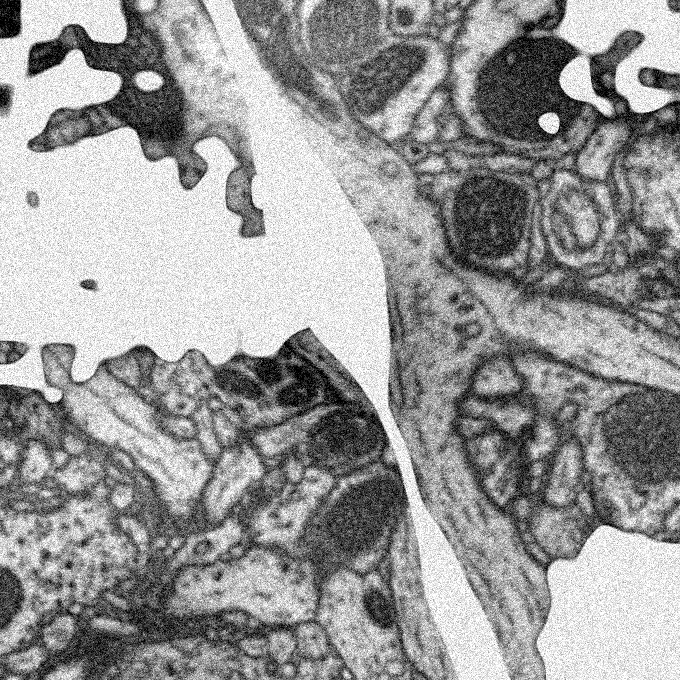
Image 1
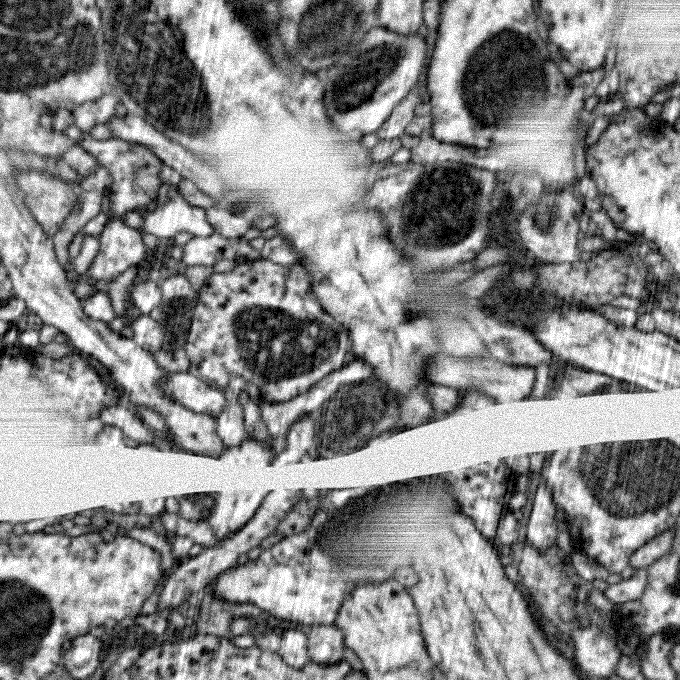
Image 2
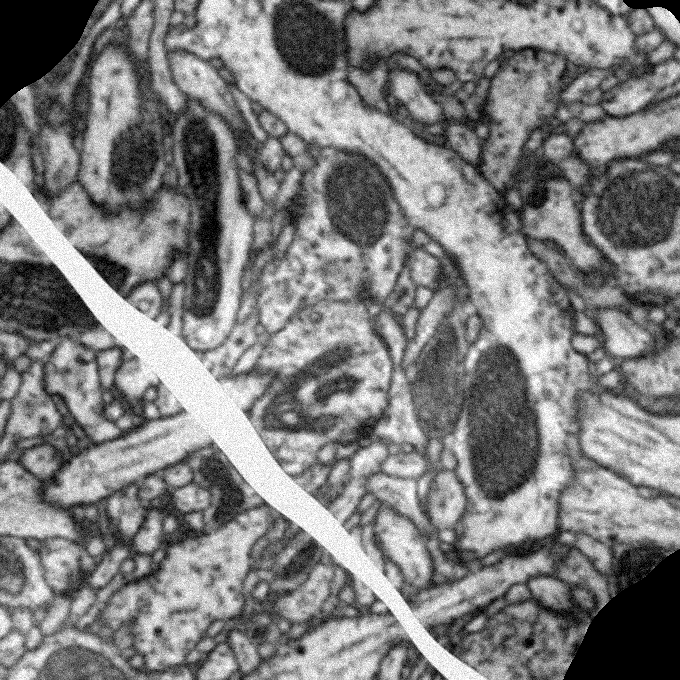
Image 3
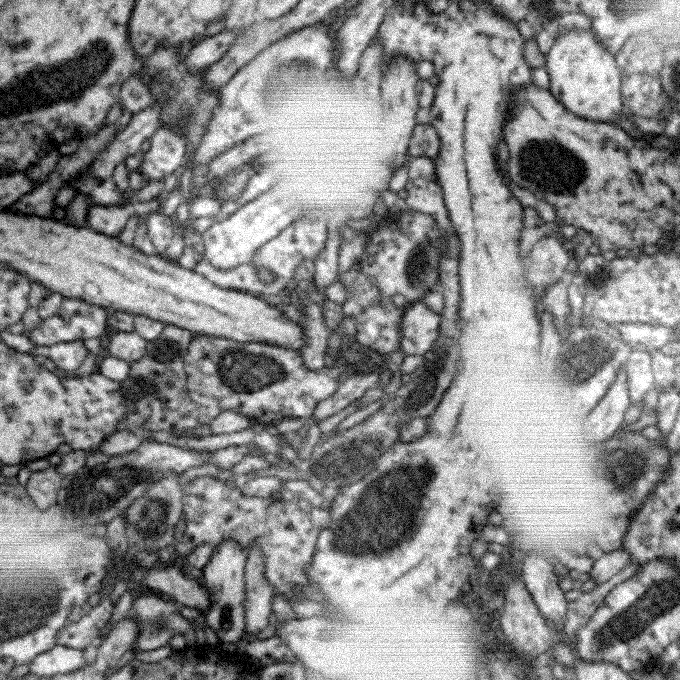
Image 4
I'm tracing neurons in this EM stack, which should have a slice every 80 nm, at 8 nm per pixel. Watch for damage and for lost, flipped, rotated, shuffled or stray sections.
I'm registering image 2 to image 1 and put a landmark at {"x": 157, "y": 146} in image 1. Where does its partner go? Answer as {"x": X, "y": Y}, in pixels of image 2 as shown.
{"x": 177, "y": 127}

